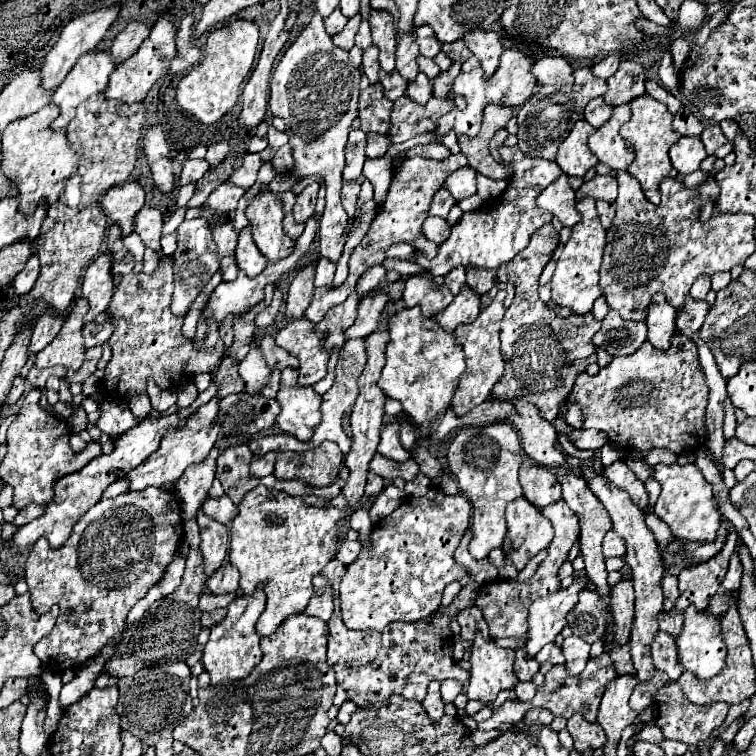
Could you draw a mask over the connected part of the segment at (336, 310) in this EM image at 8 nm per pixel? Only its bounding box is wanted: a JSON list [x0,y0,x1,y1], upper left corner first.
[317,289,361,349]

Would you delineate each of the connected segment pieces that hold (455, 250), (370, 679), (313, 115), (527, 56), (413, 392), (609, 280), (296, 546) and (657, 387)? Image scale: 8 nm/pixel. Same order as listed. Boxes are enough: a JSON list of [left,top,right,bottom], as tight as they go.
[[415,145,561,277],[327,605,469,707],[269,13,359,261],[431,47,535,137],[379,307,465,437],[599,171,755,321],[229,485,343,636],[561,335,707,455]]

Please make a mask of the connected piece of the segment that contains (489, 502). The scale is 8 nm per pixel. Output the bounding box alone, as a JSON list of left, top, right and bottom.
[447,421,523,559]

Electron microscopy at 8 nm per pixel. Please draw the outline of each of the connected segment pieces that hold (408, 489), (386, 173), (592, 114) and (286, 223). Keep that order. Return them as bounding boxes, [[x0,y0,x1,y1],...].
[[405,473,429,497],[363,153,391,205],[585,97,613,127],[283,213,303,239]]

